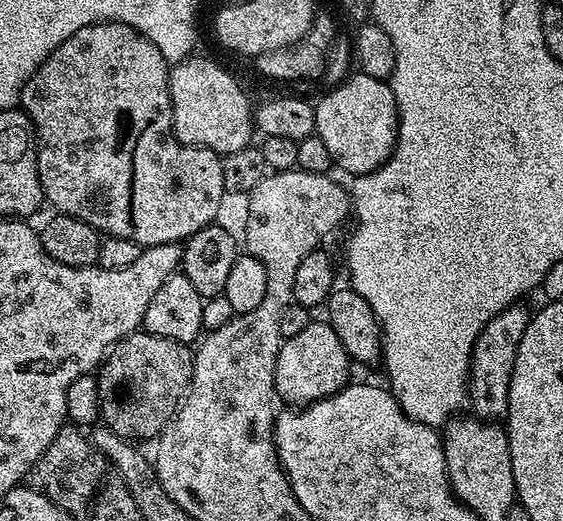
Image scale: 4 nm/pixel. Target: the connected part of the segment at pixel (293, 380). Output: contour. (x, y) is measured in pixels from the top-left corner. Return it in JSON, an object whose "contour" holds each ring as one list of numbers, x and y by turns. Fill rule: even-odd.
{"contour":[[311,320,304,331,296,331,296,335,285,338,278,348,276,371,274,372,274,392,294,407,305,407,313,401,323,401,345,389,350,377,352,359,346,354,344,343,340,343,340,335,325,320]]}

